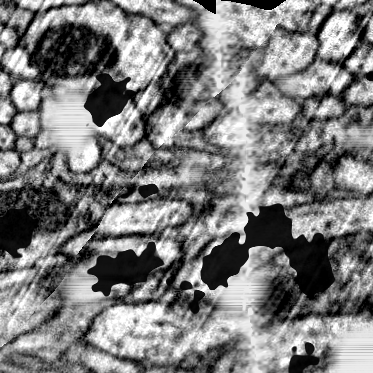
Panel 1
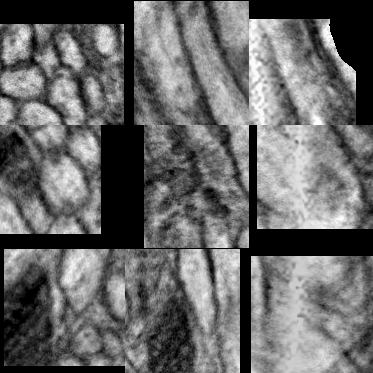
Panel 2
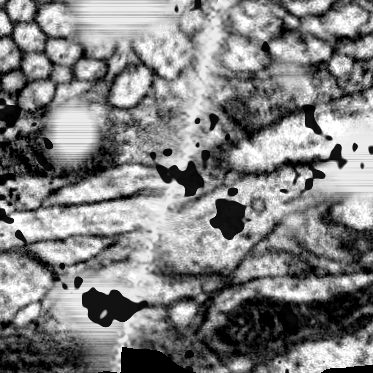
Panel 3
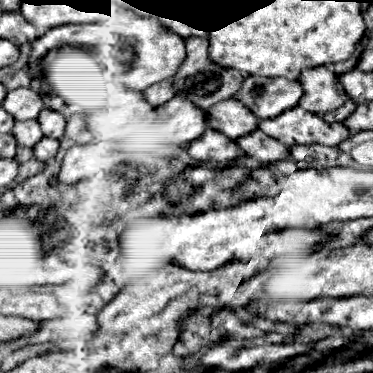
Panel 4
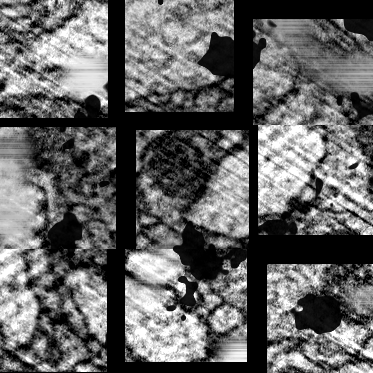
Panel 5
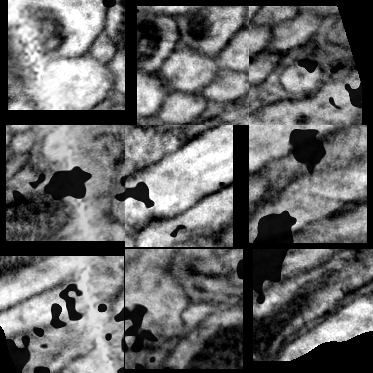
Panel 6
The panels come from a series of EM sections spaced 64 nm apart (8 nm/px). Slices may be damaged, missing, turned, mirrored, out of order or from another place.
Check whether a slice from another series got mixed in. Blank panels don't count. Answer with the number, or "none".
5

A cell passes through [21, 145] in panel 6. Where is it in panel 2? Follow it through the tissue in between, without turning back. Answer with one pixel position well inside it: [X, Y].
[111, 342]

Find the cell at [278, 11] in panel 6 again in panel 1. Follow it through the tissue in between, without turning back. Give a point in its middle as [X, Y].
[369, 61]

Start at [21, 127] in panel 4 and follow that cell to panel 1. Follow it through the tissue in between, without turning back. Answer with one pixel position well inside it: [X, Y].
[27, 123]

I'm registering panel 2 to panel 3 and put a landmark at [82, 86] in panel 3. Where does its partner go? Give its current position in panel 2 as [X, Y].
[124, 340]

